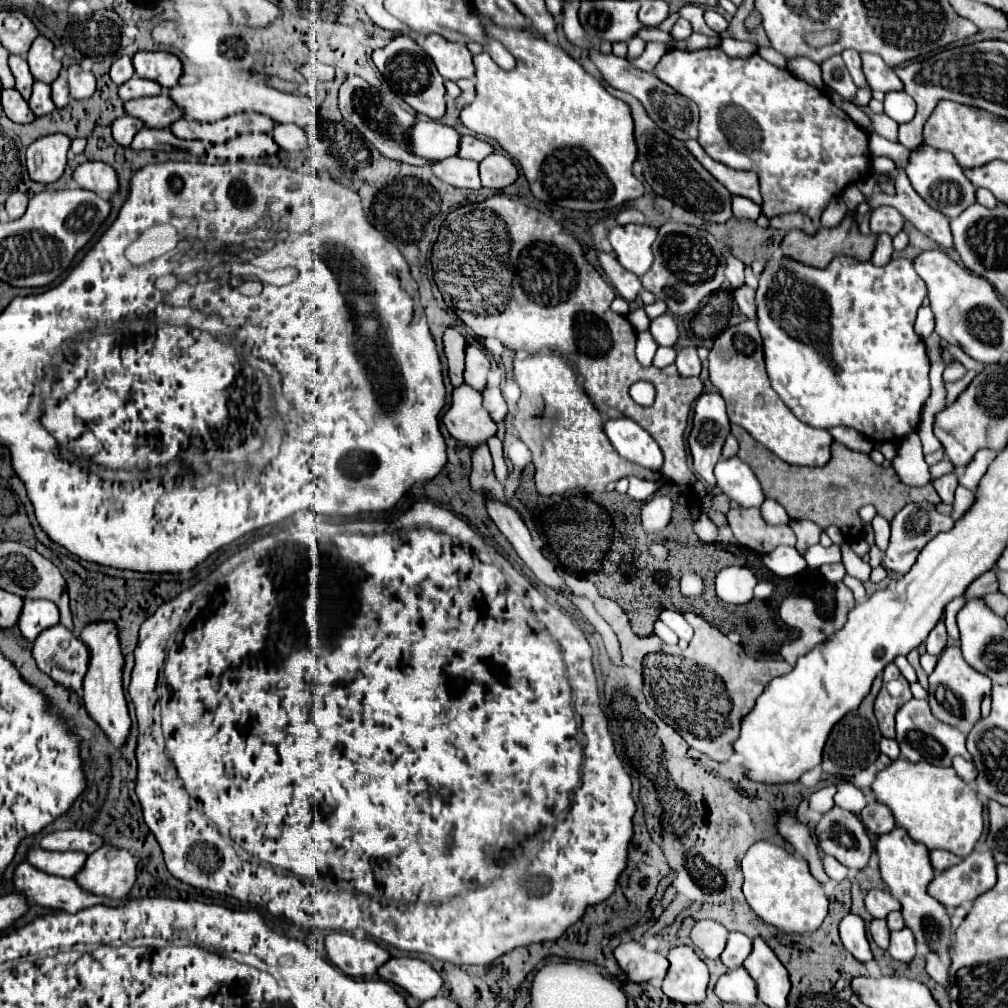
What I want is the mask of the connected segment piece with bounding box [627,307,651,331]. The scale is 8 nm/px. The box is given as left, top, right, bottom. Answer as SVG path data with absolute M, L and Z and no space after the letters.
M643 307L629 313L627 317L629 317L629 321L631 321L631 323L637 327L637 331L645 331L651 322Z

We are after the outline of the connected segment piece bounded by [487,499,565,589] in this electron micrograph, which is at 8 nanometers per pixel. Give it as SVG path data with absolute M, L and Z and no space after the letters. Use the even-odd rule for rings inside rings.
M487 499L487 511L493 523L499 527L499 531L507 537L507 541L513 545L517 555L525 561L525 565L535 573L539 581L553 589L565 589L563 579L557 575L555 567L541 555L541 551L533 545L529 529L525 527L521 515L511 509L509 505L503 505L495 499Z

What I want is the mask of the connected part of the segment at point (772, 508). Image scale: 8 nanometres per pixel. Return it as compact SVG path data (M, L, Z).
M765 499L765 503L761 505L761 513L769 525L787 525L789 523L787 511L779 503L773 503L773 499Z

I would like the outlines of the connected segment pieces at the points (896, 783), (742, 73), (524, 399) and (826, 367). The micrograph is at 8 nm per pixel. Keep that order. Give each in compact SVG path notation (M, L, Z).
M897 759L875 775L871 789L881 803L891 807L897 825L905 827L911 839L923 843L927 849L943 849L957 857L967 857L975 849L983 831L983 805L953 767Z
M721 47L699 51L671 49L657 63L655 75L677 93L697 103L701 113L697 141L711 159L737 171L757 173L763 197L761 209L767 219L785 213L805 213L817 225L833 197L841 195L847 185L857 183L871 173L871 135L847 113L837 109L825 91L793 77L787 69L773 67L759 55L749 59L731 59Z
M529 355L527 359L515 359L513 361L515 369L515 381L521 387L521 399L519 407L523 413L513 419L521 441L531 449L533 453L533 465L535 465L535 485L541 495L555 495L555 493L565 493L567 489L573 487L585 487L585 485L607 485L615 483L621 477L641 477L641 479L659 479L659 471L645 469L637 463L625 461L623 457L615 455L607 435L603 433L604 424L611 419L605 413L597 411L593 401L589 399L582 385L579 385L575 373L571 367L557 355Z
M773 257L765 271L759 277L759 289L757 289L757 325L763 337L763 347L765 347L765 365L767 373L771 379L771 387L775 393L783 399L783 403L795 413L795 417L811 427L853 427L859 433L867 435L873 441L899 441L905 435L913 433L921 421L921 409L925 401L931 395L931 385L929 385L929 357L923 339L913 331L913 323L917 317L917 309L923 305L923 299L927 297L927 289L923 279L917 275L913 269L913 261L899 257L893 259L889 265L875 267L873 263L861 263L851 257L835 257L833 263L827 269L813 269L807 265L801 265L797 261L791 261L787 257Z

